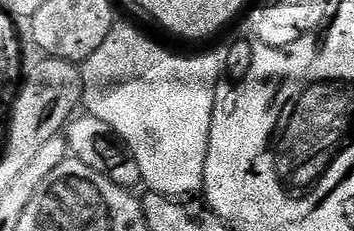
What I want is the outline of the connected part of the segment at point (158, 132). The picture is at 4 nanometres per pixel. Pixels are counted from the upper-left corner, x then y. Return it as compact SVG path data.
M114 26L107 41L103 41L103 45L99 45L81 67L84 110L111 125L113 132L129 146L135 161L139 161L141 183L150 192L168 197L196 196L203 188L203 169L207 165L211 113L215 109L221 62L215 53L193 55L190 59L185 55L172 55L147 36L140 35L136 26L128 26Z

